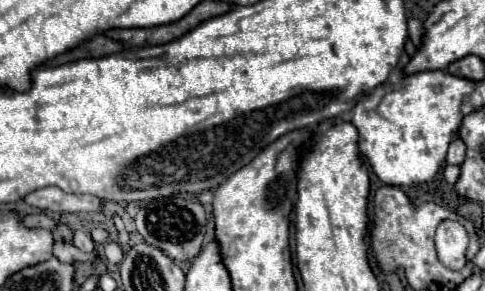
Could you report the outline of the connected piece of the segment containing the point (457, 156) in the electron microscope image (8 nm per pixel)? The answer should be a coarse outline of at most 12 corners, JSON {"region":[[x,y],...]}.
{"region":[[461,139],[449,145],[447,165],[465,161],[465,143]]}

